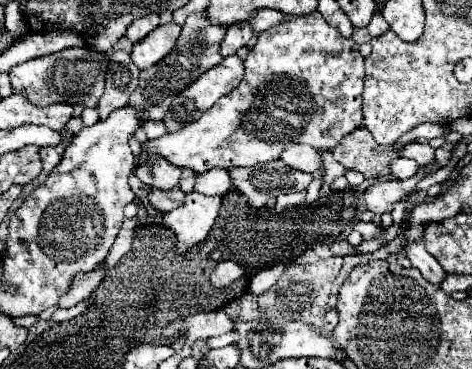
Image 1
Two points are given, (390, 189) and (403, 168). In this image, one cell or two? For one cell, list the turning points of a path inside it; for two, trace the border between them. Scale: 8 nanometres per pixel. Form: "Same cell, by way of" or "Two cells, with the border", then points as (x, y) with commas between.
Two cells, with the border (393, 177), (397, 179), (406, 179), (415, 176), (423, 168), (423, 165)

